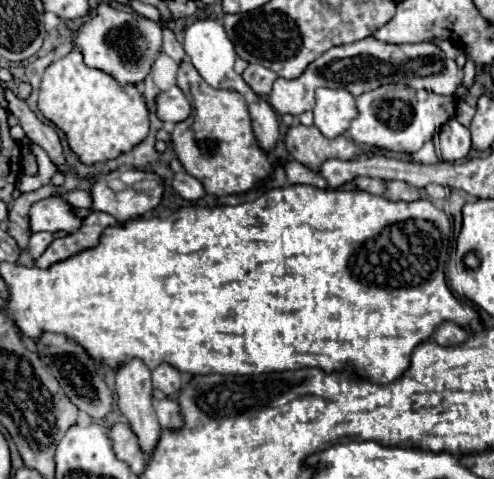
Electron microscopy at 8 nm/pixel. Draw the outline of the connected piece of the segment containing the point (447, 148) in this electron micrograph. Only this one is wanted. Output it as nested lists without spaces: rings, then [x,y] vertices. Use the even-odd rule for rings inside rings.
[[[450,118],[440,130],[438,158],[442,162],[460,162],[468,156],[470,148],[470,130],[462,126],[456,118]]]

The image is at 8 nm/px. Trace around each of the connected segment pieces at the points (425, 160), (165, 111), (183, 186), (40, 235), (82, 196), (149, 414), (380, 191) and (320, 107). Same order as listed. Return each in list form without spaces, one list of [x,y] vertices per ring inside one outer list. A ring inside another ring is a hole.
[[[426,142],[416,154],[412,154],[412,158],[416,162],[422,162],[422,164],[434,164],[434,162],[438,162],[434,142]]]
[[[174,86],[168,92],[162,92],[158,96],[158,118],[162,122],[182,122],[190,116],[190,102],[184,96],[184,92]]]
[[[178,172],[174,174],[172,180],[174,190],[184,198],[184,200],[198,200],[204,196],[204,186],[200,180],[196,180],[194,176],[190,176],[188,172]]]
[[[36,232],[30,236],[30,244],[28,244],[28,250],[32,254],[32,258],[38,258],[42,256],[42,252],[48,248],[48,244],[54,240],[54,234],[50,232]]]
[[[64,188],[64,192],[56,192],[54,195],[57,194],[61,194],[61,196],[75,208],[92,209],[92,199],[87,191],[78,190],[72,193],[66,193]]]
[[[130,360],[126,366],[116,370],[116,394],[118,394],[118,408],[128,418],[132,432],[138,436],[138,444],[142,452],[150,458],[154,448],[158,446],[158,440],[162,436],[162,428],[158,424],[156,412],[152,408],[152,382],[150,382],[150,370],[142,360]]]
[[[356,178],[354,180],[364,192],[370,192],[370,194],[376,194],[376,196],[384,196],[386,194],[386,184],[388,182],[382,182],[378,178]]]
[[[318,88],[314,106],[314,126],[318,126],[324,136],[336,138],[344,134],[354,116],[358,116],[356,98],[346,92],[346,88]]]

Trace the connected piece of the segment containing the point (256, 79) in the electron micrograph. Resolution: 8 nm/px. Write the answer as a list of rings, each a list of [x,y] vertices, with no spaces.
[[[250,64],[244,72],[242,72],[242,78],[246,80],[246,84],[250,84],[250,88],[256,92],[256,94],[270,94],[270,88],[274,84],[274,80],[278,78],[276,72],[264,68],[264,66],[258,66],[258,64]]]

